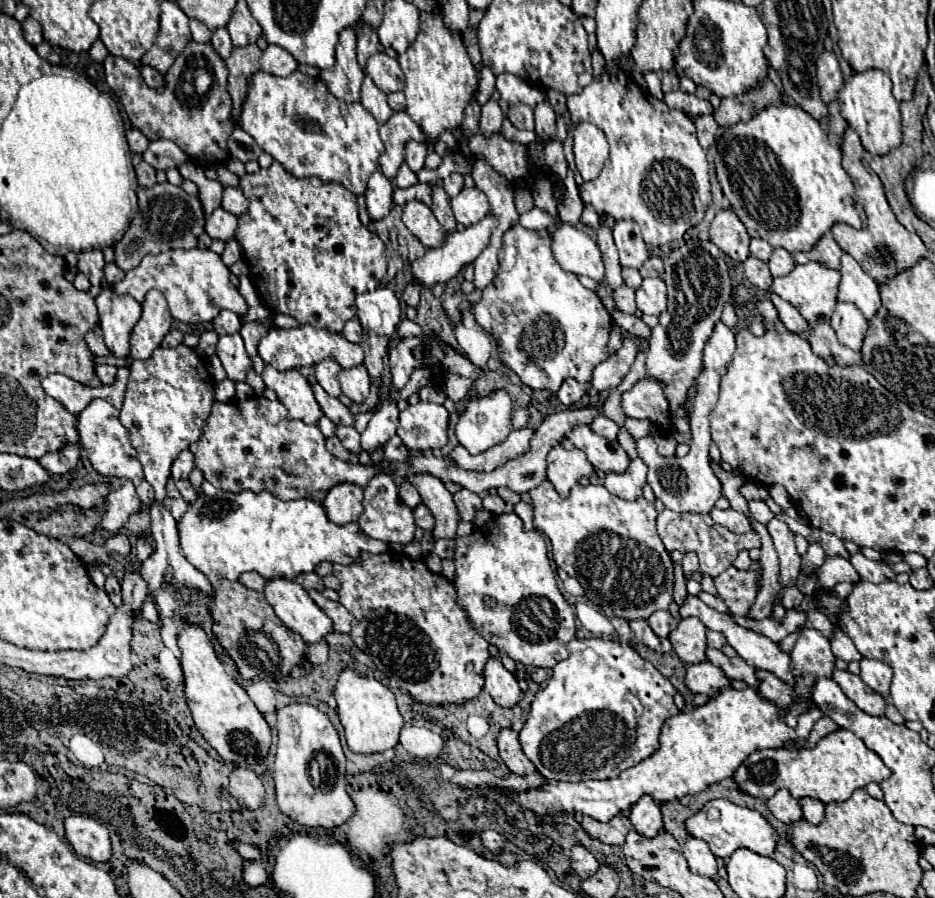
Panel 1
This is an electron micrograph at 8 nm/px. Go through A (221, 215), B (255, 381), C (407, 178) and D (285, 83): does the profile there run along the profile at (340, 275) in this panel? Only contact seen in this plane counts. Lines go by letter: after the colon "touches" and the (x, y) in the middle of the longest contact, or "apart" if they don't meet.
A: touches (236, 227)
B: apart
C: apart
D: touches (314, 176)

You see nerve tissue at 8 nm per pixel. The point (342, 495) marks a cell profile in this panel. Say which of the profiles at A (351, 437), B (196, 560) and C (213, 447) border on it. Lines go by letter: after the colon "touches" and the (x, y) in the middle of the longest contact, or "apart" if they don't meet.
A: apart
B: touches (331, 520)
C: touches (339, 484)

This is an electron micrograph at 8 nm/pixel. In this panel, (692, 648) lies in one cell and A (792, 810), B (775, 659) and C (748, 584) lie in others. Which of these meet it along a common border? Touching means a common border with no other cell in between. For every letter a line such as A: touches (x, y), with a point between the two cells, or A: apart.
A: apart
B: touches (698, 620)
C: apart

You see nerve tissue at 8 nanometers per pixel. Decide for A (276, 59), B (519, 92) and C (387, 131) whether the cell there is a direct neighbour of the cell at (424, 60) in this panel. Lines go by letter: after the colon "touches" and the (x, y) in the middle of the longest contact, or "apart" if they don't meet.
A: apart
B: apart
C: touches (417, 124)

